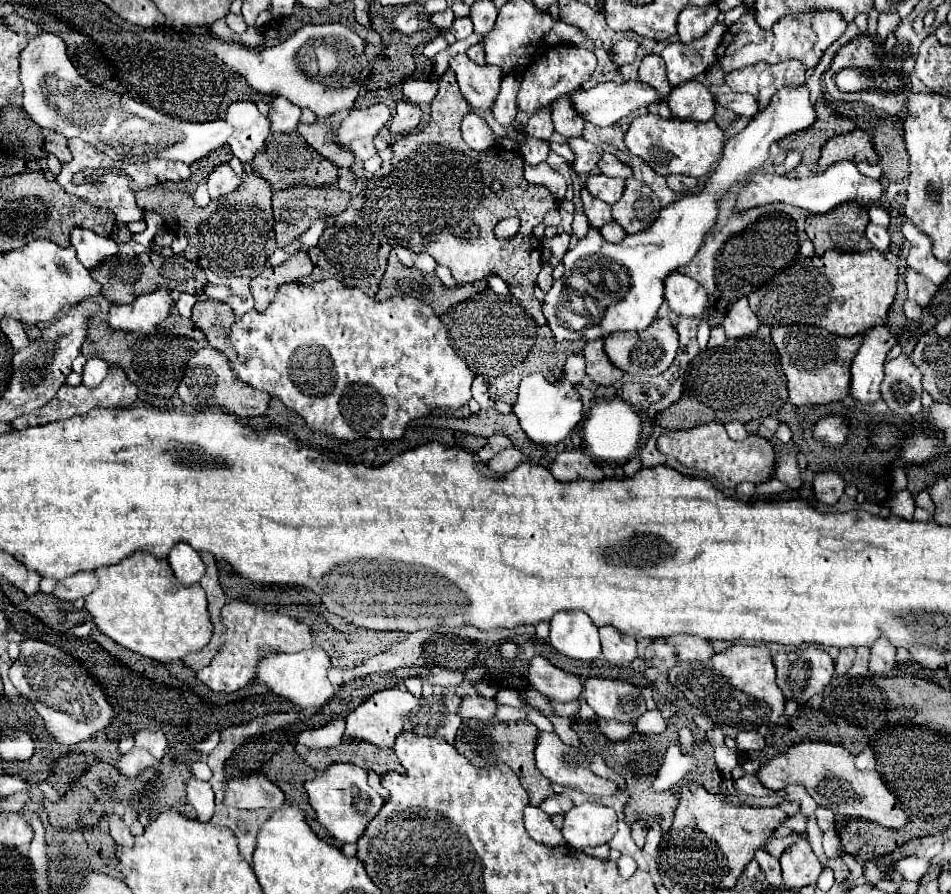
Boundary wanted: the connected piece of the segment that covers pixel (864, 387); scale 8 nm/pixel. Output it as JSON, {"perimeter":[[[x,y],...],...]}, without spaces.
{"perimeter":[[[885,327],[869,329],[865,341],[851,363],[849,395],[861,405],[873,405],[881,399],[879,385],[883,381],[883,363],[889,349],[897,343],[895,335]]]}

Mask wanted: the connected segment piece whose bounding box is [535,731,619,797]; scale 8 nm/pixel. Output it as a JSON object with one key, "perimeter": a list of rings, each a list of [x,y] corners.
{"perimeter":[[[541,731],[539,737],[537,737],[537,749],[535,749],[535,757],[537,757],[537,769],[551,781],[551,783],[559,783],[563,787],[571,787],[579,793],[585,793],[585,795],[595,795],[595,797],[609,797],[609,795],[617,795],[619,793],[619,787],[615,781],[611,779],[603,779],[599,775],[595,775],[591,771],[591,763],[589,759],[577,751],[575,747],[571,745],[565,745],[555,733],[547,733],[547,731]]]}

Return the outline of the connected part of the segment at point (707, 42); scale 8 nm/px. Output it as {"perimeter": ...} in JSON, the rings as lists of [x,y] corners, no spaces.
{"perimeter":[[[717,21],[703,37],[691,43],[669,43],[660,56],[665,61],[667,81],[671,87],[677,87],[685,81],[693,81],[703,75],[715,61],[715,49],[719,47],[727,25]]]}

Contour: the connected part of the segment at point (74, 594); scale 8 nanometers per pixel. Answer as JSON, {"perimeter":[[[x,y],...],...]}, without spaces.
{"perimeter":[[[81,571],[81,573],[75,573],[75,575],[59,581],[53,591],[53,597],[61,599],[61,601],[75,601],[79,597],[87,597],[95,587],[97,587],[95,575]]]}

